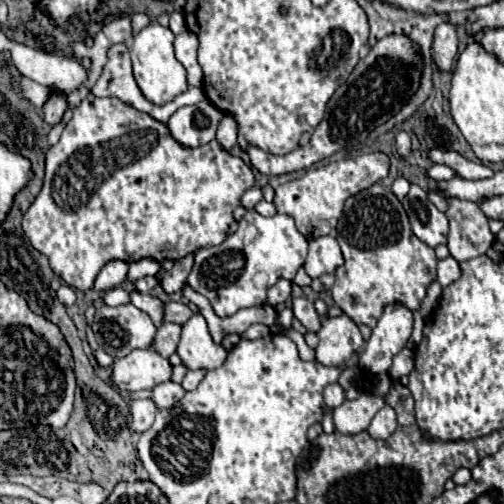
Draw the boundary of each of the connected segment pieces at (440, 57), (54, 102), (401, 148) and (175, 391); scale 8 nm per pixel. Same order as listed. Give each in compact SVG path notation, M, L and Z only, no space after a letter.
M440 23L434 33L432 57L440 71L450 71L458 53L458 37L456 27L452 23Z
M54 93L54 95L48 99L48 103L44 103L46 121L48 121L50 125L56 125L56 123L62 119L62 115L64 115L66 109L68 109L66 95L64 95L64 93Z
M400 131L400 133L396 135L396 151L398 151L398 155L404 157L404 159L410 155L410 133Z
M172 381L156 385L152 391L154 391L154 403L158 409L170 409L184 397L184 389Z

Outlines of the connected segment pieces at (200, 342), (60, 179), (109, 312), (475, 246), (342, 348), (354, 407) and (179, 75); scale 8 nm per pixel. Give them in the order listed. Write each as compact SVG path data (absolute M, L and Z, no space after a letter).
M194 315L186 325L182 325L182 339L176 353L188 371L216 369L226 359L226 349L212 341L202 315Z
M92 93L74 109L74 115L70 119L70 123L64 127L62 135L60 135L60 141L56 145L52 145L48 151L46 151L46 173L44 173L44 185L38 193L38 197L34 199L34 203L28 207L28 211L24 213L24 219L22 219L22 229L26 233L26 237L30 239L30 243L34 245L34 249L38 249L40 253L44 253L48 257L48 263L50 263L50 269L68 285L80 289L80 291L88 291L92 289L94 285L94 279L98 275L98 271L108 263L108 261L114 261L114 259L120 259L120 261L126 261L126 263L132 263L132 261L138 261L138 259L144 259L144 257L152 257L156 261L164 261L164 259L182 259L190 253L196 253L198 249L204 249L204 247L212 247L212 245L220 245L226 237L228 237L228 227L230 223L234 221L232 213L234 209L240 205L240 199L244 195L246 189L250 189L254 185L254 173L252 169L236 155L232 155L230 151L222 149L220 143L214 139L206 145L200 145L196 149L190 149L190 147L184 147L180 145L166 123L162 121L156 121L154 117L150 117L148 113L142 113L138 109L134 109L132 105L124 103L122 99L118 97L104 97L104 99L98 99L94 97Z
M130 303L100 307L92 331L98 345L112 357L126 357L134 349L152 347L156 335L152 319Z
M448 199L448 221L450 221L450 233L448 233L448 249L450 255L456 261L468 261L474 257L484 255L496 235L488 227L488 217L482 213L482 209L470 201L450 201Z
M346 315L326 319L318 331L320 343L316 347L316 359L328 367L342 367L354 353L362 353L364 339L354 321Z
M364 393L356 401L344 401L342 405L332 409L332 419L336 425L336 431L344 435L356 435L360 431L366 431L372 417L384 407L382 397L374 397L370 393Z
M150 23L146 29L142 29L138 35L134 35L134 43L130 49L134 79L140 87L140 91L144 93L144 97L154 105L164 105L188 89L186 69L174 57L172 43L174 43L174 33L168 27L162 27L158 23Z

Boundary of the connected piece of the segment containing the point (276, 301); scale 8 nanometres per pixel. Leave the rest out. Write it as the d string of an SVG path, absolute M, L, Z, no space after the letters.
M280 279L268 293L268 305L272 305L272 307L284 305L290 299L290 289L292 289L292 281Z

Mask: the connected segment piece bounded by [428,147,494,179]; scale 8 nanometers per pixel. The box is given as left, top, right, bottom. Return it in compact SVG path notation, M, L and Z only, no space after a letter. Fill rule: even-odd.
M432 147L428 151L428 159L432 163L442 163L448 165L452 171L456 171L460 177L464 179L488 179L494 175L494 171L482 163L472 163L466 157L462 157L460 153L448 151L448 149L440 149L440 147Z

